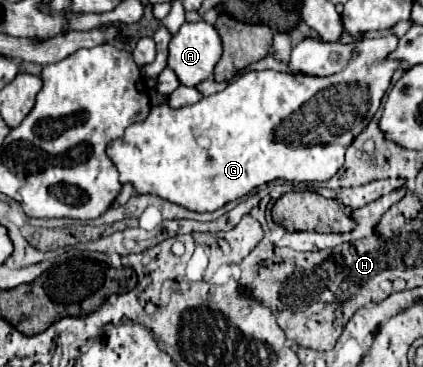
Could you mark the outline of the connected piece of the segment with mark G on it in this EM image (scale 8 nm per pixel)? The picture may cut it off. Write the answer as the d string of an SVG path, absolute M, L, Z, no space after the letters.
M388 35L388 37L380 37L380 39L364 39L358 47L356 47L356 59L352 59L348 63L348 67L340 73L334 73L330 77L308 77L308 75L298 75L298 73L276 73L276 71L246 71L240 73L238 77L234 77L228 87L220 93L214 93L210 97L202 97L198 103L188 105L188 107L180 107L180 109L172 109L168 105L156 105L152 107L150 115L146 121L142 123L134 123L132 127L126 129L124 137L110 141L106 155L110 157L110 161L116 165L116 169L120 171L120 183L130 183L134 187L136 195L158 195L170 203L176 203L180 207L186 207L190 211L198 211L198 213L206 213L206 211L216 211L220 207L224 207L230 201L238 201L240 197L248 195L252 189L270 183L274 179L282 179L282 181L328 181L344 163L344 151L346 147L352 143L352 139L356 135L360 135L360 131L370 123L372 115L378 111L380 101L386 93L386 89L390 87L390 79L394 75L394 71L398 69L400 63L386 59L390 51L396 49L398 37Z

